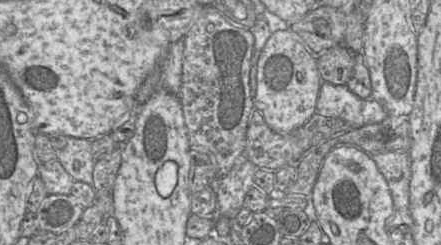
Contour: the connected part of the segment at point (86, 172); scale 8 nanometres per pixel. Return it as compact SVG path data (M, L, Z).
M68 137L66 146L56 150L57 160L75 180L92 185L95 161L91 153L92 140Z

